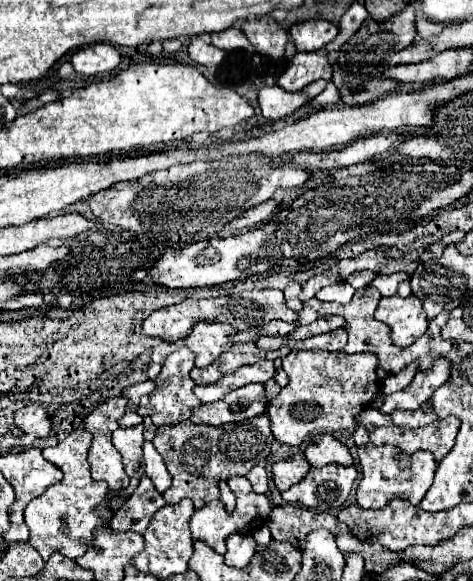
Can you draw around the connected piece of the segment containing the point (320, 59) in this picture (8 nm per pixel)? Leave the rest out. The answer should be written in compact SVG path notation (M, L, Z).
M323 50L297 52L289 68L277 78L277 86L287 92L299 92L315 80L331 80L333 68Z

